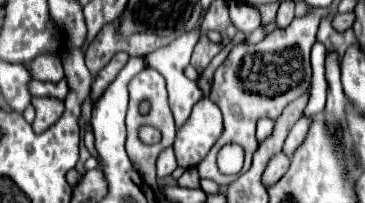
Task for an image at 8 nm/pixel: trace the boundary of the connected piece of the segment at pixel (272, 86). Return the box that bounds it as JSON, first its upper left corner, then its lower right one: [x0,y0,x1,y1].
[196,16,320,186]

